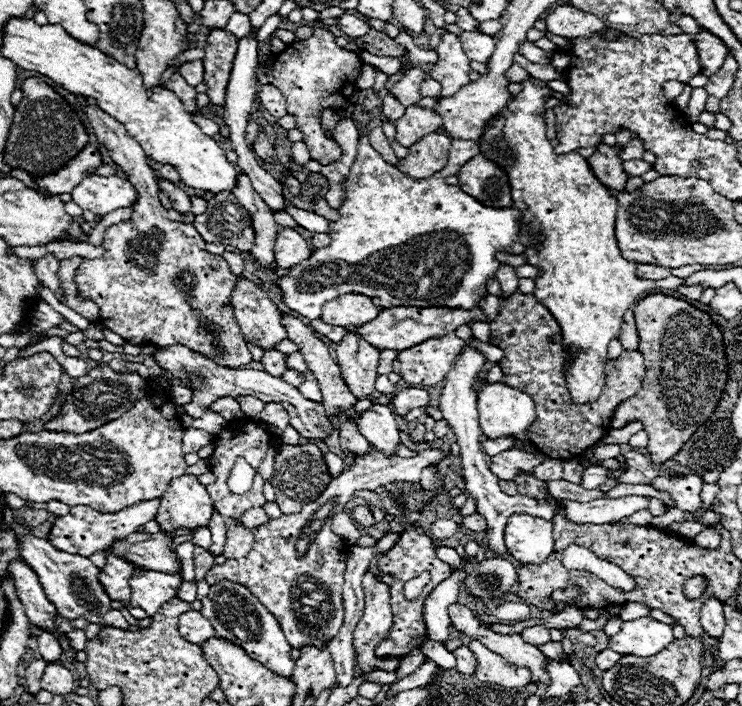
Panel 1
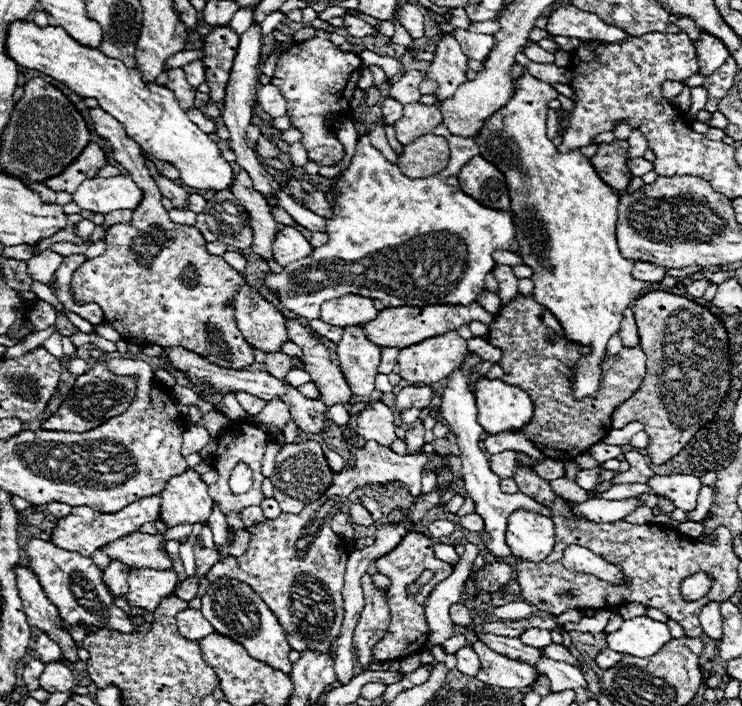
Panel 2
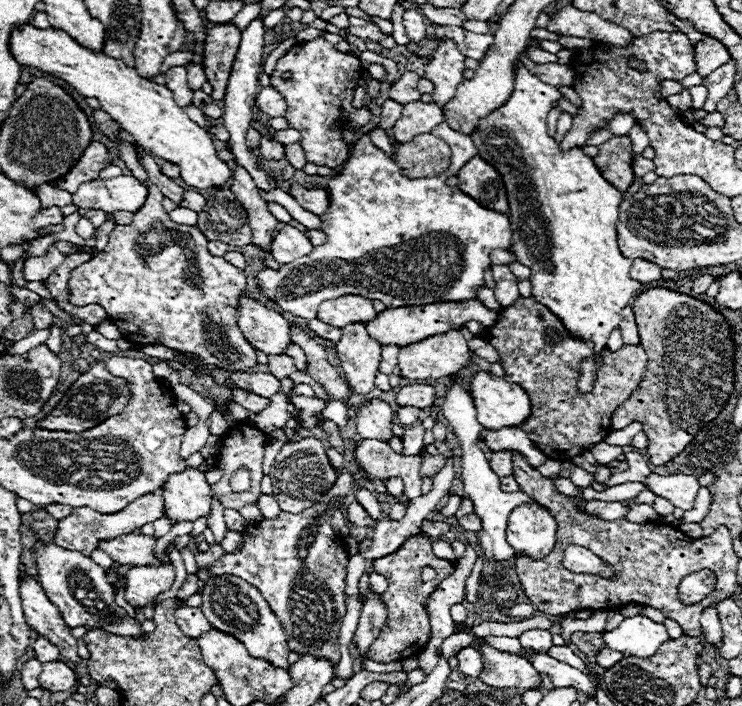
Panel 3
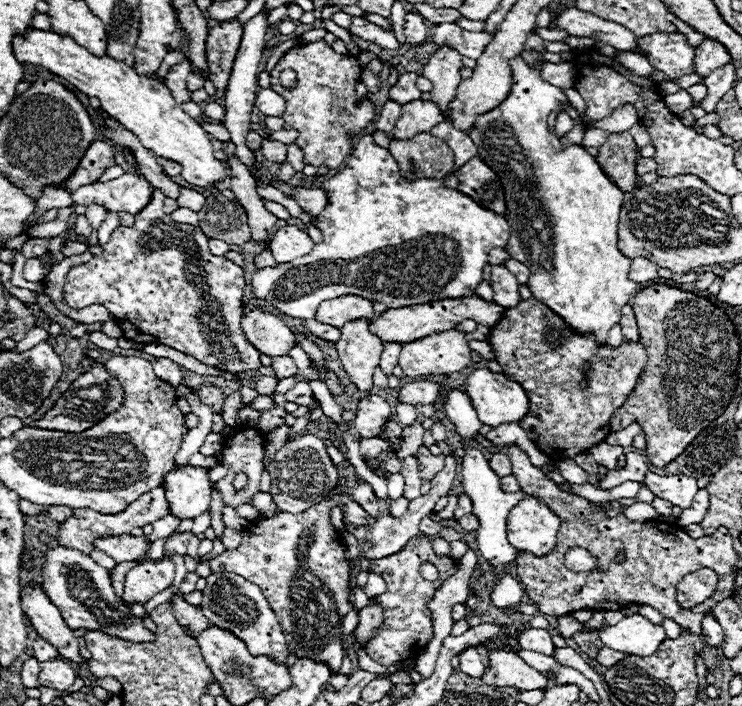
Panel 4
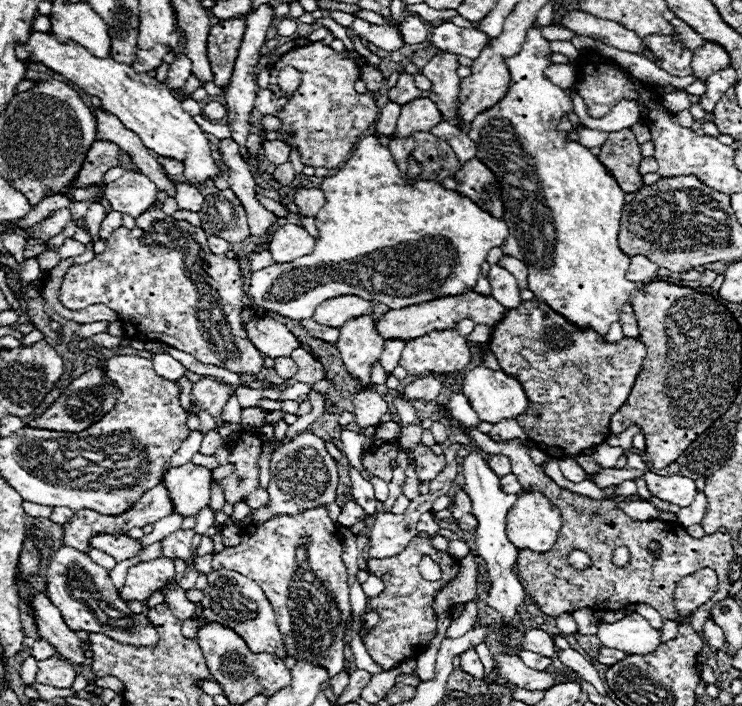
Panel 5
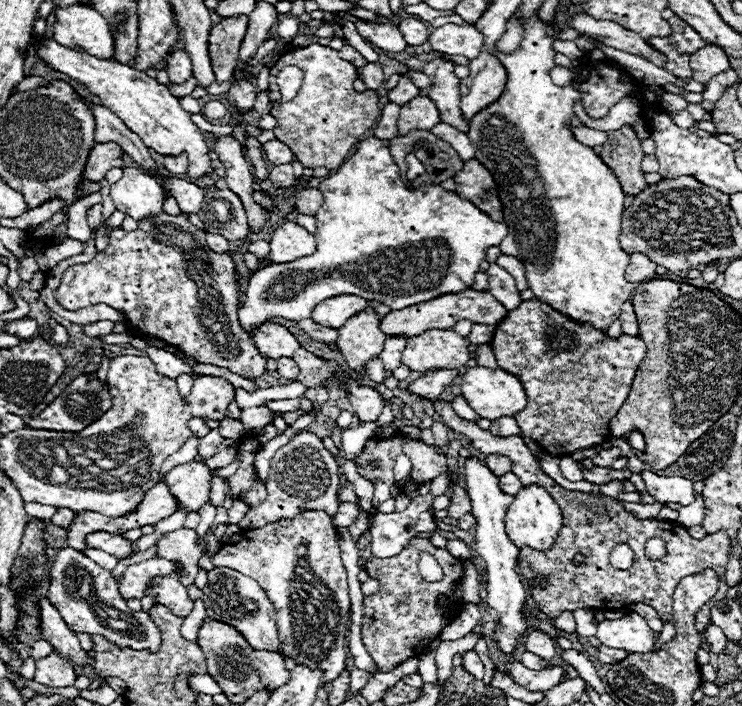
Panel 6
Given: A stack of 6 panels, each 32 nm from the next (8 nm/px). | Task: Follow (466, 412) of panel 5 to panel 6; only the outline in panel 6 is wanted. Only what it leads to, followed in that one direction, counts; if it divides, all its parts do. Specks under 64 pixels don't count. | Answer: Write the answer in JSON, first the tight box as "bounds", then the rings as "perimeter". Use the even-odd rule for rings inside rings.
{"bounds":[452,396,476,422],"perimeter":[[[456,396],[454,400],[452,400],[452,408],[454,408],[454,412],[460,416],[460,418],[466,418],[466,420],[474,420],[476,422],[476,412],[468,406],[468,402],[462,398],[462,396]]]}

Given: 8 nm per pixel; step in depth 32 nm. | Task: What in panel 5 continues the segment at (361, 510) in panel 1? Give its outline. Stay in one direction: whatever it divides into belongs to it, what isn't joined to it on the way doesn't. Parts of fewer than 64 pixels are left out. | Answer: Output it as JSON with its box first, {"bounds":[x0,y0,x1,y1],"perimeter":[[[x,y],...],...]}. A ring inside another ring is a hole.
{"bounds":[338,502,372,528],"perimeter":[[[344,502],[340,506],[340,516],[338,516],[338,524],[344,528],[350,528],[354,522],[360,522],[364,518],[364,522],[370,526],[372,524],[372,516],[368,516],[356,502]]]}

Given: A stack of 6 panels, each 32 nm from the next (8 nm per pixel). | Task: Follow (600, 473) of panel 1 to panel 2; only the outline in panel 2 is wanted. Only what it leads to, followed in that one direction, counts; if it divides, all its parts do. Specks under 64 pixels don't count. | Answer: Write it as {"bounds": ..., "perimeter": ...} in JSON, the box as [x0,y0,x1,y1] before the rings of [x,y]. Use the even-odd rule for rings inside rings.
{"bounds":[576,468,598,490],"perimeter":[[[598,468],[596,470],[578,470],[576,472],[576,484],[584,490],[592,490],[598,484]]]}

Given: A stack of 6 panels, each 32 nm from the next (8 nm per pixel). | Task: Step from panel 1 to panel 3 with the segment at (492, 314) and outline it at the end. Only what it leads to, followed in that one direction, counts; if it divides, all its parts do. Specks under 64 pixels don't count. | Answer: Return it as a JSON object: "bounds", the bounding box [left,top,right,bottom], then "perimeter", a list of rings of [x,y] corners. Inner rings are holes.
{"bounds":[477,286,500,309],"perimeter":[[[482,286],[477,291],[477,298],[480,300],[487,308],[497,309],[500,308],[500,304],[496,300],[494,296],[494,292],[492,289],[489,289],[486,286]]]}

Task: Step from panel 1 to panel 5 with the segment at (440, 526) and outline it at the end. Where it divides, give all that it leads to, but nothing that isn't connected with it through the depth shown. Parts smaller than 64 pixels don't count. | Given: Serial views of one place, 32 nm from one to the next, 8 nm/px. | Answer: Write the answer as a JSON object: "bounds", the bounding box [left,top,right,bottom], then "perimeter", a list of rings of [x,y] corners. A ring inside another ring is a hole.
{"bounds":[418,514,440,536],"perimeter":[[[422,514],[420,522],[418,522],[418,530],[420,530],[420,532],[426,532],[428,536],[434,536],[434,534],[438,534],[440,526],[434,522],[432,514]]]}

